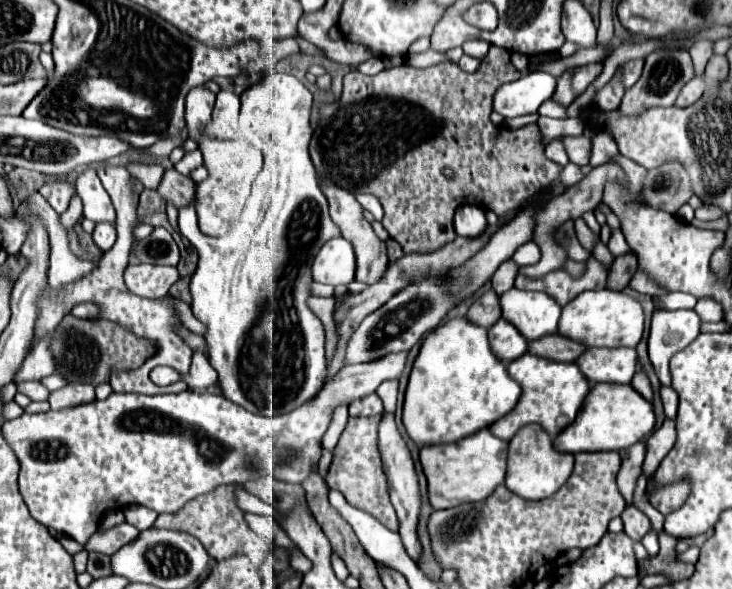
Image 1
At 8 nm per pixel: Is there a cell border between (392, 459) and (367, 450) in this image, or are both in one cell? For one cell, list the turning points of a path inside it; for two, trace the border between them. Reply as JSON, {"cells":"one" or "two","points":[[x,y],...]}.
{"cells":"two","points":[[382,414],[382,419],[378,426],[378,448],[388,481],[389,497],[399,520],[398,532]]}

